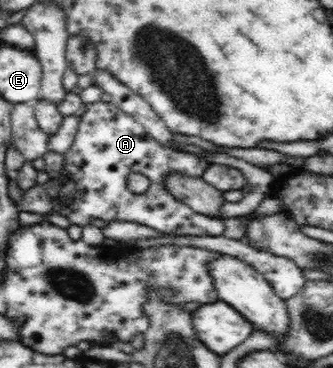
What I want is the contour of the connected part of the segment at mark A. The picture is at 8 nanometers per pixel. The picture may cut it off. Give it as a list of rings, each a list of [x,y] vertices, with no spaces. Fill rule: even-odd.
[[[100,101],[83,106],[87,111],[79,118],[73,144],[62,155],[65,156],[65,170],[69,172],[69,178],[85,194],[71,194],[71,198],[61,200],[65,208],[71,210],[61,210],[63,206],[57,206],[57,214],[68,218],[70,224],[81,227],[91,224],[93,218],[100,218],[106,222],[137,222],[153,230],[178,236],[223,234],[223,218],[211,218],[195,212],[189,205],[171,195],[163,183],[163,178],[171,172],[202,178],[209,162],[199,155],[161,145],[142,124],[112,103]],[[133,172],[149,179],[150,185],[144,193],[133,193],[127,187],[129,174]]]

